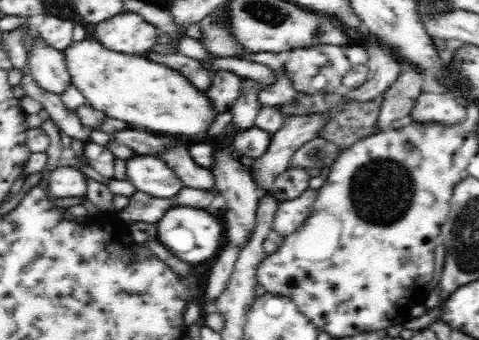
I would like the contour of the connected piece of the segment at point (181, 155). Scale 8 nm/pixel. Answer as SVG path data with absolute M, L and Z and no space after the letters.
M186 146L168 149L166 153L160 154L159 158L175 171L183 187L206 191L216 190L215 179L210 169L200 167L189 154Z

